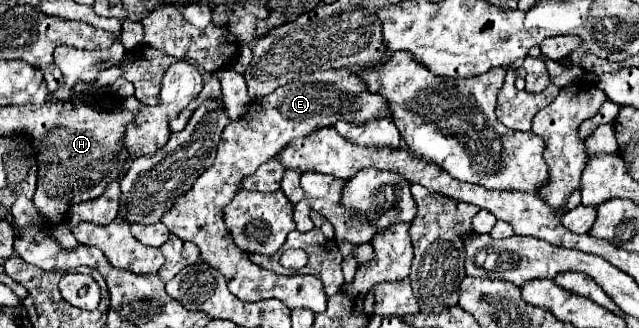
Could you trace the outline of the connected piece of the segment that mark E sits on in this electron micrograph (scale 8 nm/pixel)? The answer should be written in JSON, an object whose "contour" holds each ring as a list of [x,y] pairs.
{"contour":[[[341,68],[299,76],[293,82],[277,88],[269,96],[253,100],[249,106],[251,108],[245,112],[245,116],[225,126],[215,162],[197,178],[197,182],[185,196],[177,198],[177,202],[161,218],[161,222],[179,238],[197,244],[201,250],[201,260],[217,268],[225,276],[229,290],[239,300],[257,302],[265,298],[277,298],[289,310],[307,308],[313,312],[325,312],[327,294],[323,290],[323,282],[311,274],[277,276],[275,272],[253,264],[249,256],[241,252],[237,244],[233,244],[223,220],[223,208],[241,190],[241,180],[245,176],[251,176],[261,164],[269,162],[289,140],[309,136],[317,128],[333,126],[337,120],[365,124],[367,120],[385,118],[389,116],[389,104],[385,104],[385,98],[377,96],[377,92],[369,92],[369,88],[361,84],[361,76]]]}

